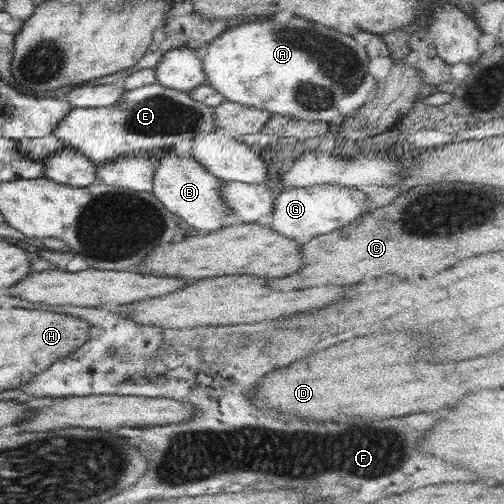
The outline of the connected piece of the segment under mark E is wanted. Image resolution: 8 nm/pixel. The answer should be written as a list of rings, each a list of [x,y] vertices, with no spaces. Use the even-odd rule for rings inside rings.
[[[158,83],[149,85],[126,91],[126,94],[112,106],[73,108],[54,127],[51,134],[57,136],[65,144],[65,148],[79,150],[88,160],[100,165],[105,161],[126,156],[126,152],[130,154],[130,152],[140,152],[142,148],[152,150],[158,146],[160,148],[169,147],[180,140],[192,140],[194,135],[210,134],[219,130],[215,121],[214,107],[194,101],[188,92],[168,89]]]

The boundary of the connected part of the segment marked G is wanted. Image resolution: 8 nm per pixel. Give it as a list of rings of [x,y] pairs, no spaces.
[[[318,184],[285,189],[278,192],[272,212],[268,216],[259,218],[256,223],[303,244],[312,240],[313,237],[328,234],[356,220],[365,213],[364,208],[370,203],[371,199],[368,195],[362,193],[357,187]]]

